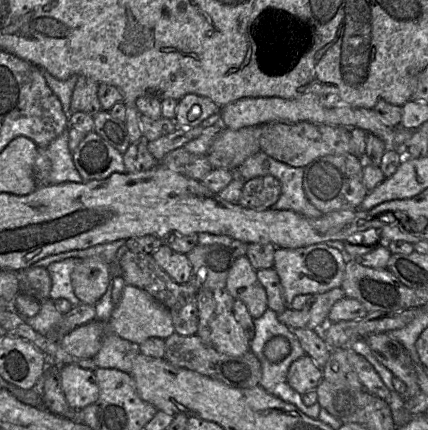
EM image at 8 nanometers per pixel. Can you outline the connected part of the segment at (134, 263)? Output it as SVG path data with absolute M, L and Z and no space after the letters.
M130 249L119 260L122 277L127 285L135 286L149 293L161 304L166 306L171 313L175 332L182 336L197 334L199 325L197 292L189 284L175 282L157 264L151 254L133 252Z

